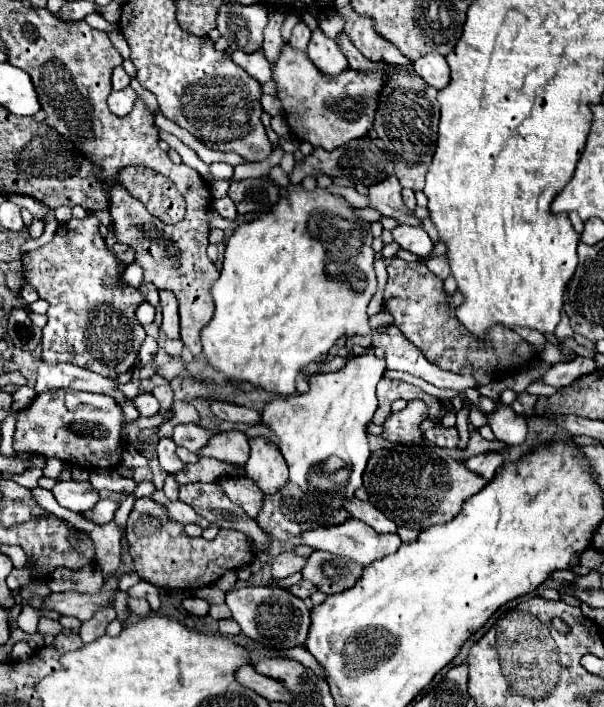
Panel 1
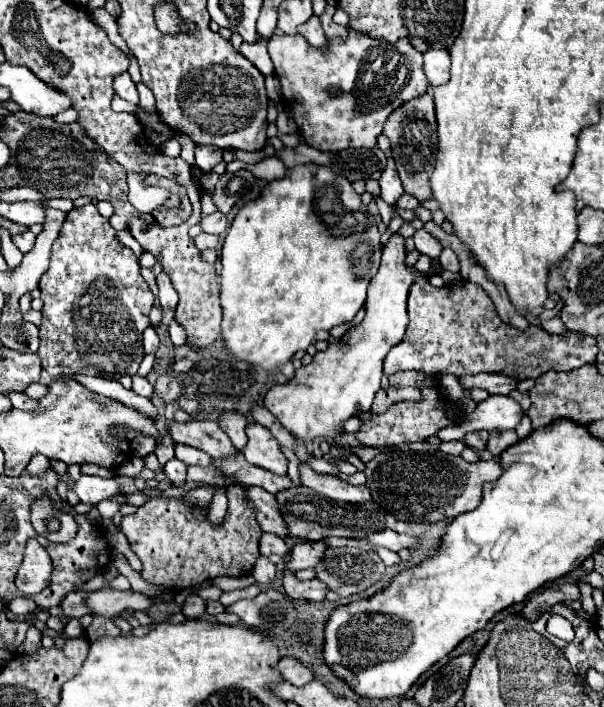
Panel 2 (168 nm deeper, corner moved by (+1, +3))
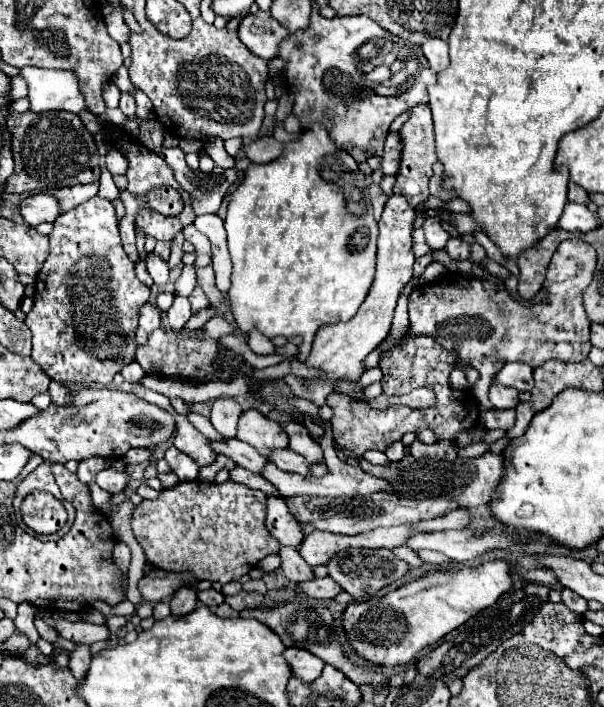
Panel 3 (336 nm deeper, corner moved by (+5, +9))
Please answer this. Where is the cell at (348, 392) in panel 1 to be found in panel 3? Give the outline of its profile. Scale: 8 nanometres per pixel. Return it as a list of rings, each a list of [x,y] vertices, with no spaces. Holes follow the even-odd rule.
[[[392,195],[384,207],[382,219],[378,221],[378,265],[376,265],[376,279],[372,283],[372,289],[358,309],[356,317],[348,323],[334,323],[320,327],[320,331],[314,337],[310,357],[306,359],[306,365],[316,367],[324,371],[322,379],[348,379],[348,383],[340,381],[334,391],[354,397],[362,391],[362,387],[356,387],[356,379],[364,373],[364,357],[374,351],[390,333],[394,307],[398,301],[398,295],[402,287],[412,279],[412,265],[416,261],[412,253],[412,231],[414,231],[414,219],[416,213],[408,205],[408,201],[402,195]]]

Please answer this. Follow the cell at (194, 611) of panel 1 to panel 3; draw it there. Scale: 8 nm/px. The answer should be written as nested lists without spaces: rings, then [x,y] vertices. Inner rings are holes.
[[[184,587],[184,589],[180,589],[180,591],[176,591],[176,593],[172,595],[172,599],[170,599],[170,611],[172,611],[172,615],[176,615],[176,617],[188,615],[188,613],[192,613],[192,611],[196,609],[196,603],[198,603],[196,591]]]

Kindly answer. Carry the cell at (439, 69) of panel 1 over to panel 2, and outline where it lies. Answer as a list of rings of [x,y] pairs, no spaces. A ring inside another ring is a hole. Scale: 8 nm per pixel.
[[[428,49],[424,53],[424,73],[432,87],[450,79],[450,55],[444,49]]]

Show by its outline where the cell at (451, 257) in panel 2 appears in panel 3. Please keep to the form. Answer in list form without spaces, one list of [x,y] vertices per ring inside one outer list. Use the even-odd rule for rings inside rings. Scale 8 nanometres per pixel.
[[[450,239],[446,243],[446,253],[452,259],[468,259],[470,257],[470,243],[466,243],[462,239]]]

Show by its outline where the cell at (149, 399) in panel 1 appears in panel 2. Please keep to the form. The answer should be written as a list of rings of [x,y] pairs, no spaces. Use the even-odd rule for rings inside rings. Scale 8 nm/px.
[[[134,375],[132,377],[132,381],[134,381],[134,385],[132,385],[132,389],[138,393],[138,395],[142,395],[142,397],[148,397],[148,399],[152,399],[152,395],[154,395],[154,387],[148,383],[148,379],[146,377],[140,377],[140,375]]]

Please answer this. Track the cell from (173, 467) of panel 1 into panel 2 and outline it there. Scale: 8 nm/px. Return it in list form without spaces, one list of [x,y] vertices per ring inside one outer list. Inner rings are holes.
[[[262,533],[262,537],[260,537],[260,553],[264,555],[264,557],[268,557],[268,555],[282,555],[282,557],[286,557],[288,555],[288,547],[286,547],[286,543],[284,543],[284,539],[282,537],[278,537],[278,535],[274,535],[274,533]]]

